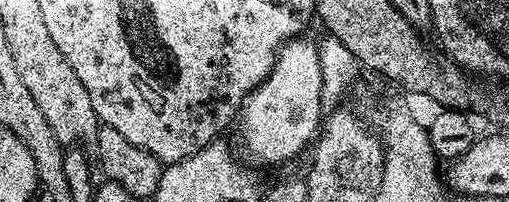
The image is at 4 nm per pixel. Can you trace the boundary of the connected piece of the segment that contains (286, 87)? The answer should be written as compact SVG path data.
M307 38L293 39L279 51L273 70L265 82L252 90L241 109L243 125L239 128L239 136L243 139L248 158L252 160L250 163L283 164L293 159L307 143L308 147L320 131L323 104L319 49Z

